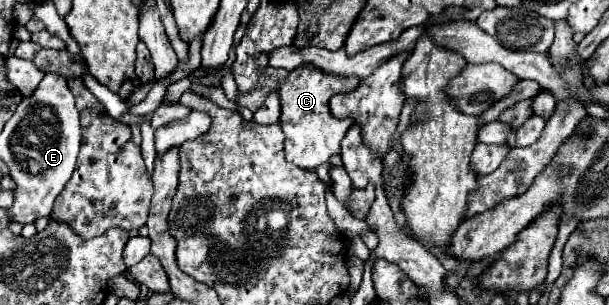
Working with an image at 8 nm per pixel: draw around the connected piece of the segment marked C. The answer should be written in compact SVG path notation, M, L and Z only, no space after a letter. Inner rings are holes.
M301 65L287 75L279 93L281 93L281 125L285 133L285 157L289 163L301 169L315 169L317 165L327 163L331 155L339 153L339 143L355 121L333 117L329 111L329 99L335 93L355 89L359 81L361 81L359 77L327 75L311 65Z

